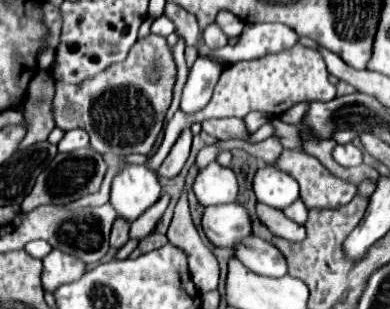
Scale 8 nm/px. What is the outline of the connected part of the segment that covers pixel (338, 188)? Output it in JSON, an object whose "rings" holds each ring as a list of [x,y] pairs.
{"rings":[[[284,150],[276,166],[300,184],[306,208],[340,208],[356,196],[356,186],[332,176],[304,150]]]}

